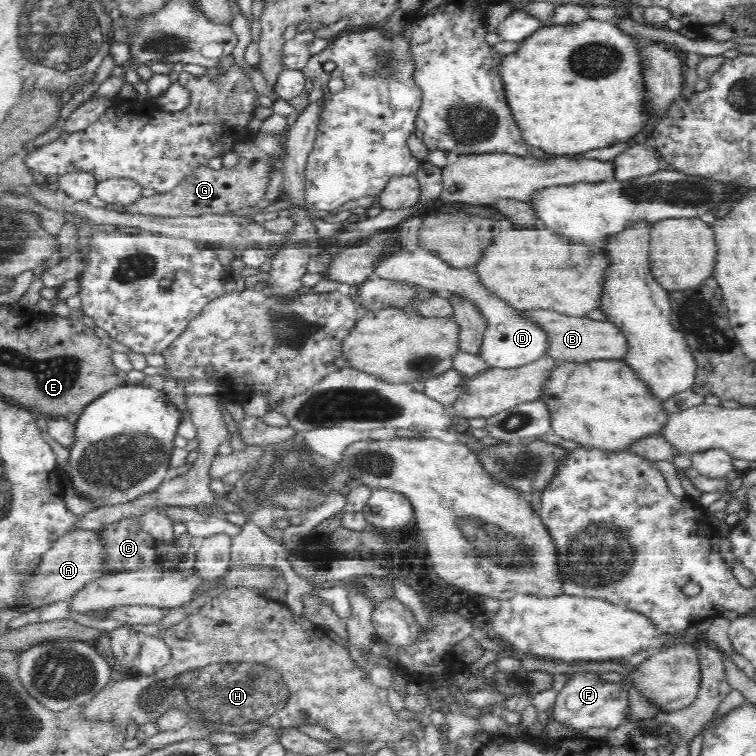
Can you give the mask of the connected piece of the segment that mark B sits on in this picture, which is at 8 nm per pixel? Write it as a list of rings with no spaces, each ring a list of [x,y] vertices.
[[[534,309],[527,311],[540,325],[551,334],[552,346],[548,350],[550,357],[564,362],[586,363],[590,361],[624,361],[631,352],[627,334],[615,322],[592,320],[587,315],[571,315],[552,309]]]

